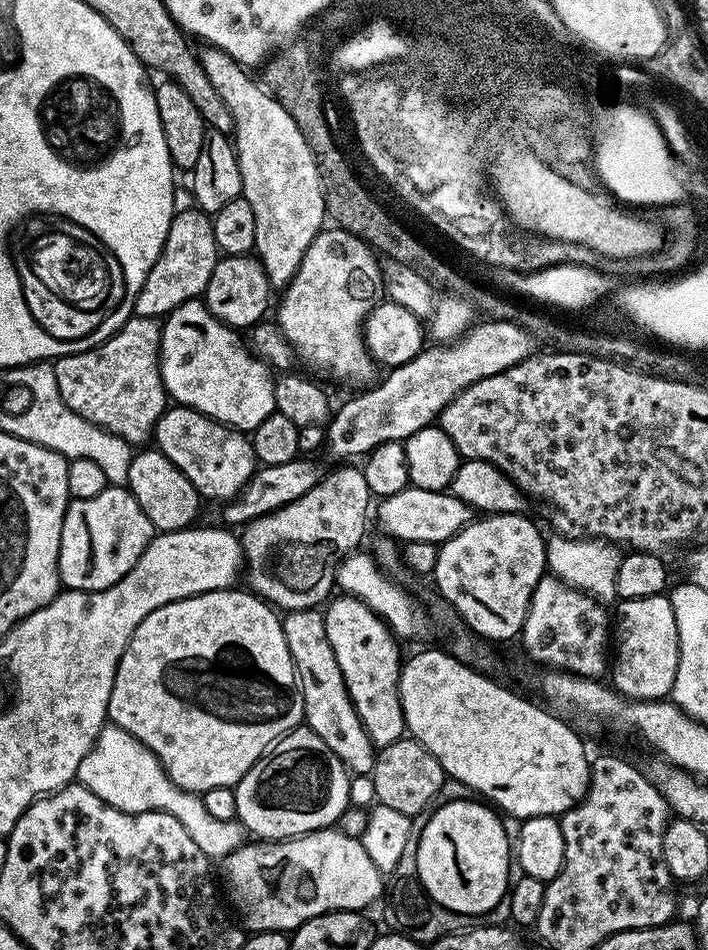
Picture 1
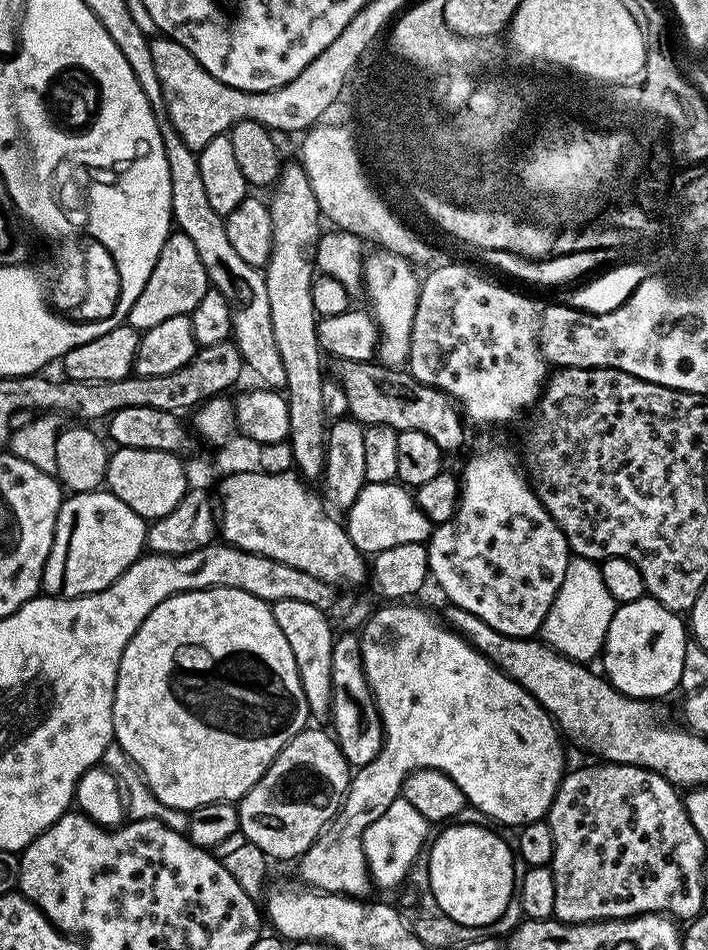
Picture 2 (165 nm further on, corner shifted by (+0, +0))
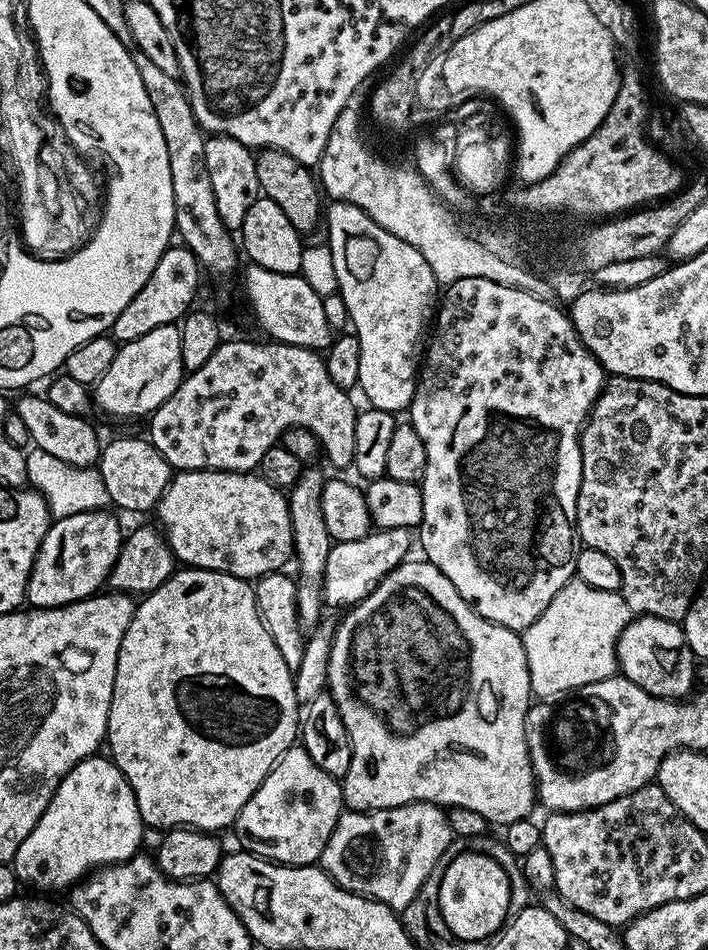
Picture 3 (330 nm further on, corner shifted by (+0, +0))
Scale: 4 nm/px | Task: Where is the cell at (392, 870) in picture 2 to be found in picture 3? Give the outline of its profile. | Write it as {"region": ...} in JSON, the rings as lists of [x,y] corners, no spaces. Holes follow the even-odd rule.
{"region":[[[417,802],[397,808],[377,808],[371,812],[348,810],[341,815],[332,837],[328,839],[328,845],[324,847],[322,864],[330,870],[332,879],[347,892],[357,892],[360,896],[368,896],[394,910],[403,910],[410,906],[414,894],[418,894],[428,875],[437,871],[438,865],[445,859],[444,851],[451,846],[452,840],[454,833],[448,825],[445,809],[434,804]]]}

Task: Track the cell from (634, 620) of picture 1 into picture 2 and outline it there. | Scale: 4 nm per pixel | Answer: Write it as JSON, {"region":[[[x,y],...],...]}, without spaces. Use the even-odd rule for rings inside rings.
{"region":[[[645,594],[641,600],[619,605],[604,639],[603,675],[623,696],[655,701],[655,696],[668,696],[680,687],[682,662],[690,643],[689,633],[677,613]]]}

